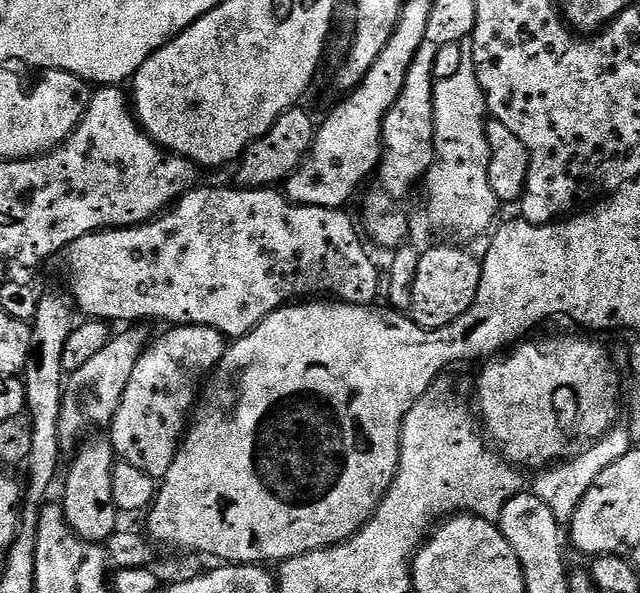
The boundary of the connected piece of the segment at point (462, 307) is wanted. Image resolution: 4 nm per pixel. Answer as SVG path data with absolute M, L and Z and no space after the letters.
M437 244L421 251L418 258L418 271L414 274L414 294L410 298L410 315L418 326L441 328L450 326L474 306L478 294L478 282L482 282L481 261L468 253L467 247Z

